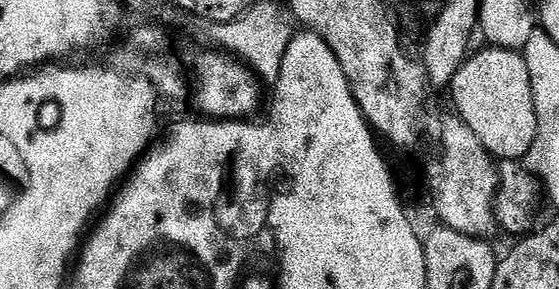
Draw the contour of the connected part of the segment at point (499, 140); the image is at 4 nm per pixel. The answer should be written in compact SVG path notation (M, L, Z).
M483 46L479 53L468 55L457 70L449 85L451 100L455 103L454 111L459 119L473 130L473 134L481 140L481 146L500 161L522 161L529 154L539 129L537 114L533 106L533 94L529 86L529 72L525 70L525 62L519 52L510 52L504 48Z

